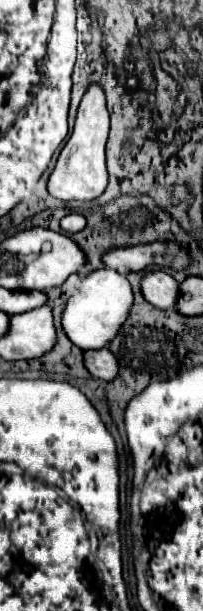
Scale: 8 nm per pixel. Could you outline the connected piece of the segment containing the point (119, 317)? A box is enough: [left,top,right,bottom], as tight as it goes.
[61,268,133,350]

